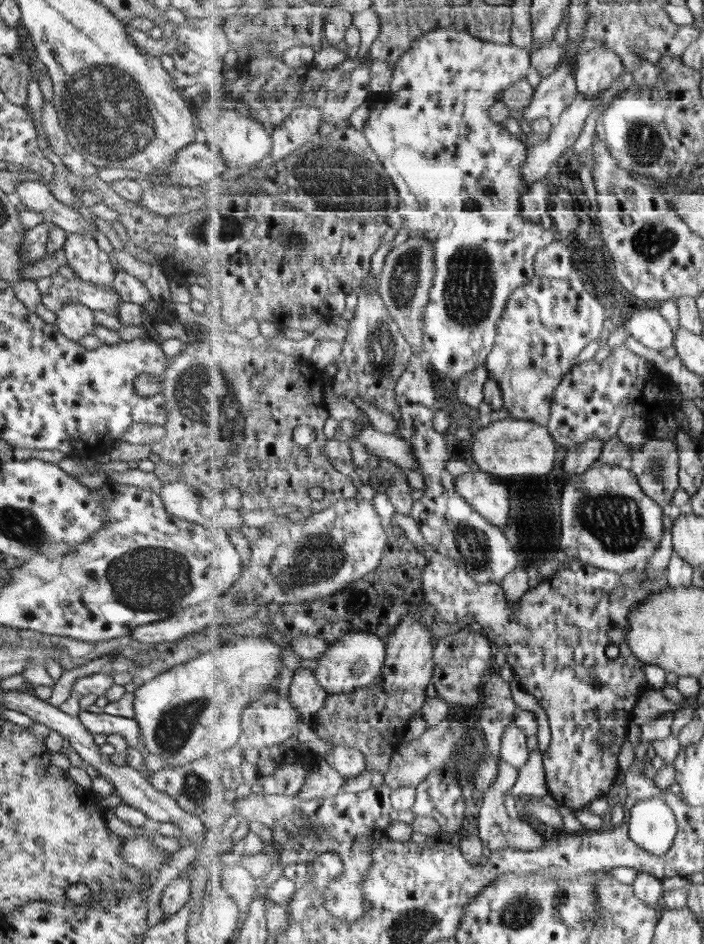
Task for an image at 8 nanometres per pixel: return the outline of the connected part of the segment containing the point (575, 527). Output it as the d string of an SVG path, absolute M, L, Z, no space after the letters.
M598 460L595 464L592 464L585 472L579 474L579 476L571 476L567 486L564 486L562 492L562 550L567 554L568 558L575 558L581 562L609 570L611 572L623 574L625 572L632 571L635 568L644 566L656 554L657 548L660 547L660 542L664 539L663 530L663 514L664 508L653 497L650 497L644 488L640 485L640 480L636 475L636 472L632 472L627 464L624 465L611 465L605 464Z

